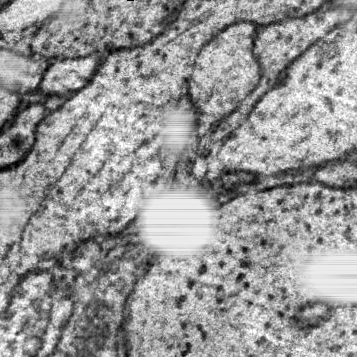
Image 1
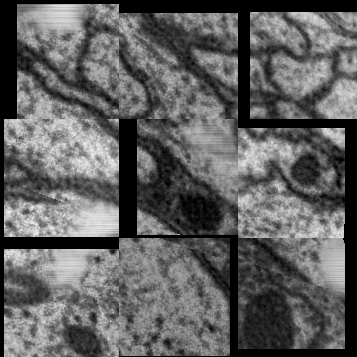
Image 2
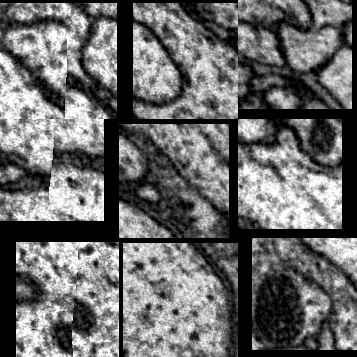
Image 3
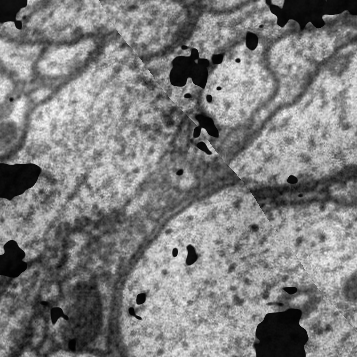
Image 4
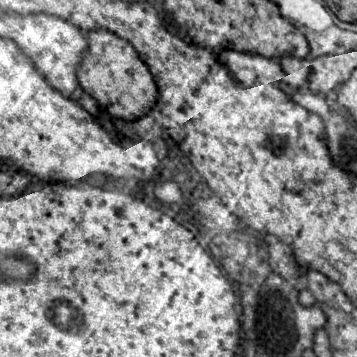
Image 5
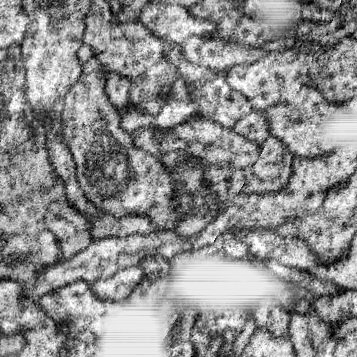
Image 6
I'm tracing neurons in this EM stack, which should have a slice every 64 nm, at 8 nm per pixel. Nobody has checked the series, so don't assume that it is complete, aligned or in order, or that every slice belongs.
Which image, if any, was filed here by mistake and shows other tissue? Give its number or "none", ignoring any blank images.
6

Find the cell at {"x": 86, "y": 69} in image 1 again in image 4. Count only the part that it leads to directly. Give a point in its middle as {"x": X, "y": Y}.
{"x": 65, "y": 59}

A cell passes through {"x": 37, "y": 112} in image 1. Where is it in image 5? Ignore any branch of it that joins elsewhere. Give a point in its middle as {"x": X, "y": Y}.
{"x": 356, "y": 153}

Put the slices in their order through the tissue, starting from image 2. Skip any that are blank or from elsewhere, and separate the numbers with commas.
2, 3, 5, 4, 1

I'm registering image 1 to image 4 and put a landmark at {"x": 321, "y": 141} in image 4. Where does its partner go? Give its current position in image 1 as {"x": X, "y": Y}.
{"x": 310, "y": 127}

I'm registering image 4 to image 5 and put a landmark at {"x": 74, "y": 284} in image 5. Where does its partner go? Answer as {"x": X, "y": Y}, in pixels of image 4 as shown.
{"x": 282, "y": 275}

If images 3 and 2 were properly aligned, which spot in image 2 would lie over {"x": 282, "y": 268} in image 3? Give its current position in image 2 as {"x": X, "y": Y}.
{"x": 272, "y": 284}

